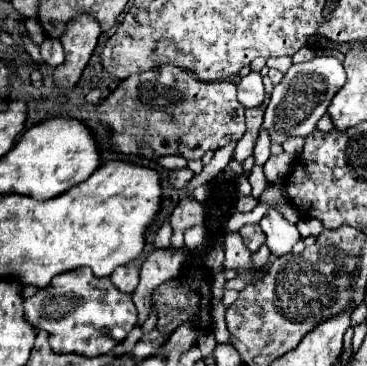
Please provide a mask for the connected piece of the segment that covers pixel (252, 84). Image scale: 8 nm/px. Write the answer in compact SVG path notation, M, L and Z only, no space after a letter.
M249 72L245 78L241 78L241 82L237 84L237 92L239 92L239 102L245 108L255 108L263 102L265 98L265 90L263 90L263 82L261 82L261 74L259 72Z

